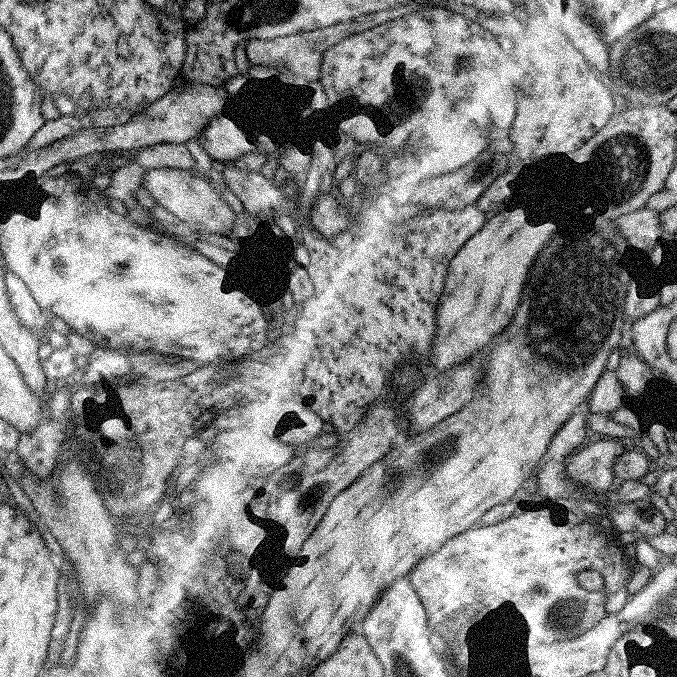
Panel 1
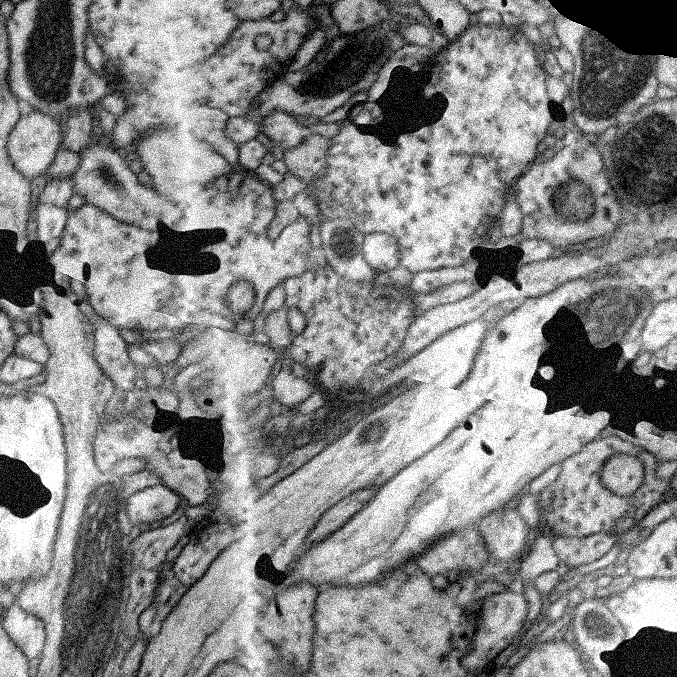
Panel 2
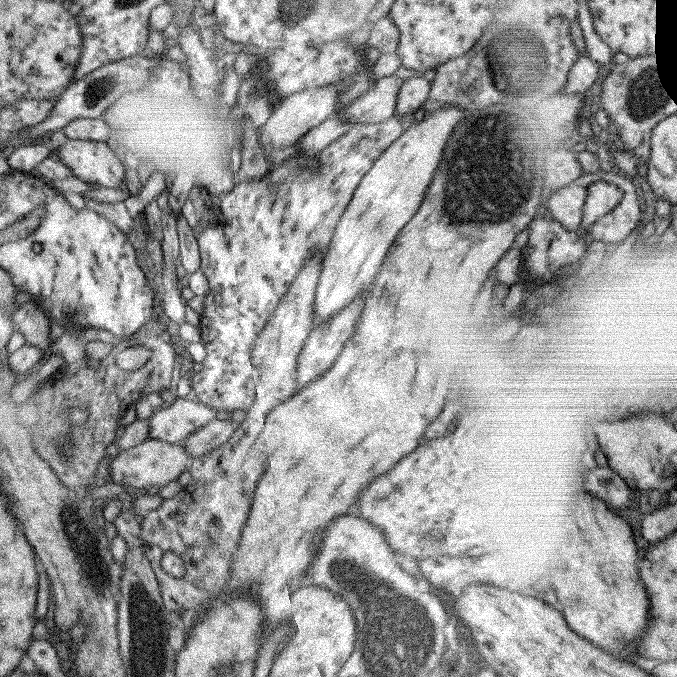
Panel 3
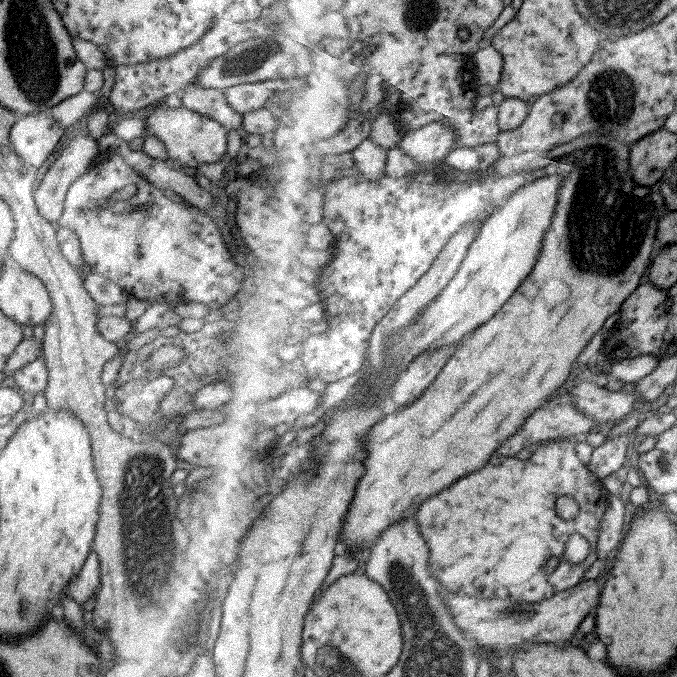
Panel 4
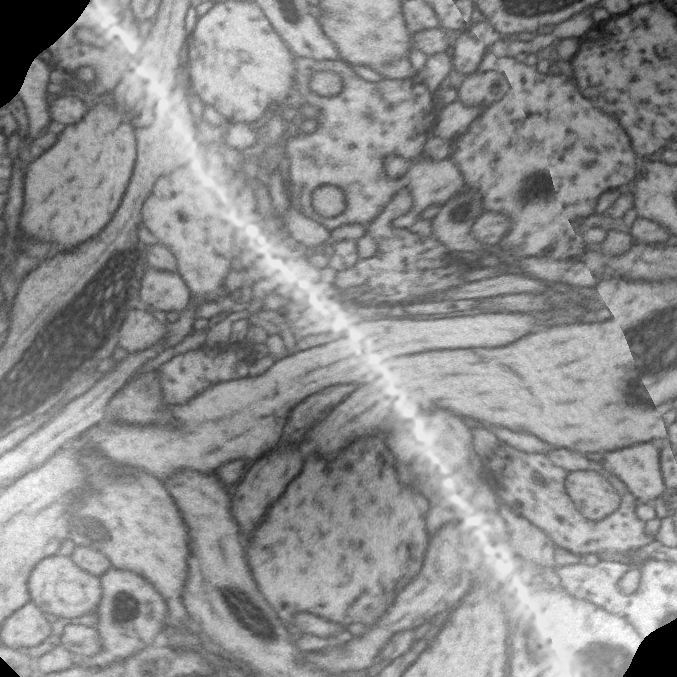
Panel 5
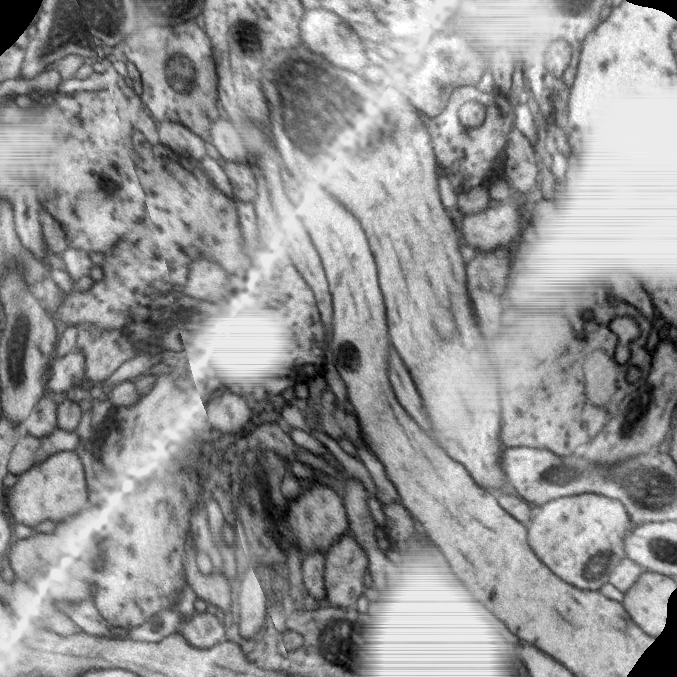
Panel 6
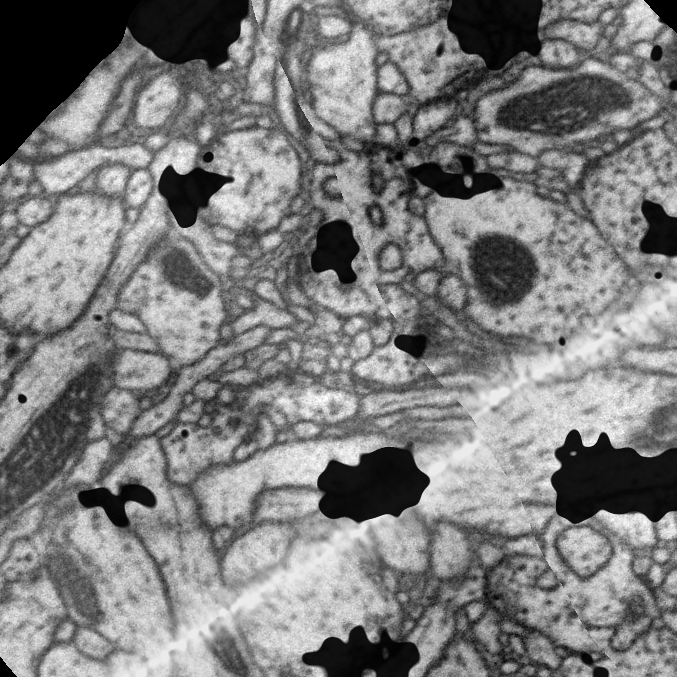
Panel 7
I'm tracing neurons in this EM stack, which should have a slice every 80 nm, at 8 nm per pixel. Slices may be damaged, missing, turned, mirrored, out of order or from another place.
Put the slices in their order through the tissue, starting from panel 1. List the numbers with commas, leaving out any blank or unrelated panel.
1, 3, 4, 6, 2, 5, 7

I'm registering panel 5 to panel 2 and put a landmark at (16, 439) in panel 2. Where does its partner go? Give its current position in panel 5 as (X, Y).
(94, 162)

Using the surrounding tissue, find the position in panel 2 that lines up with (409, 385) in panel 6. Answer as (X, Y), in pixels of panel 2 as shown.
(370, 496)

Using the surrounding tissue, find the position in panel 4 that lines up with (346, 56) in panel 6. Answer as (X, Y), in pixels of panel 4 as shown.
(648, 169)

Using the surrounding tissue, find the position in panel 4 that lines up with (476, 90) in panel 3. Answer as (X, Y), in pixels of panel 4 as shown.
(569, 124)

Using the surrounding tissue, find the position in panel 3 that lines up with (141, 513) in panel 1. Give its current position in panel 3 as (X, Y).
(90, 495)

